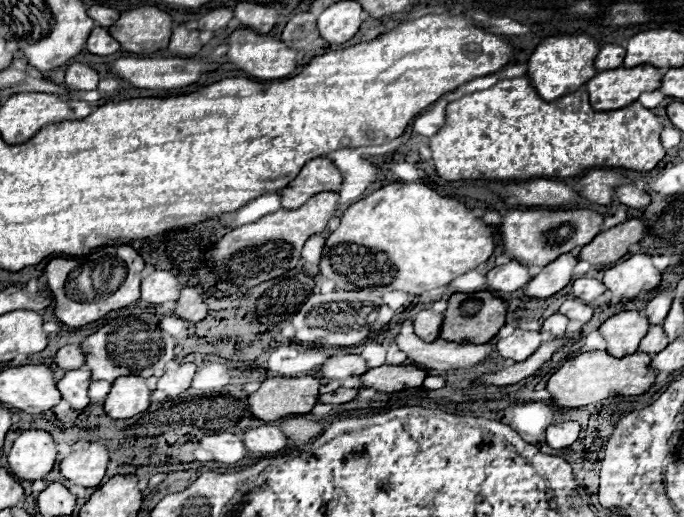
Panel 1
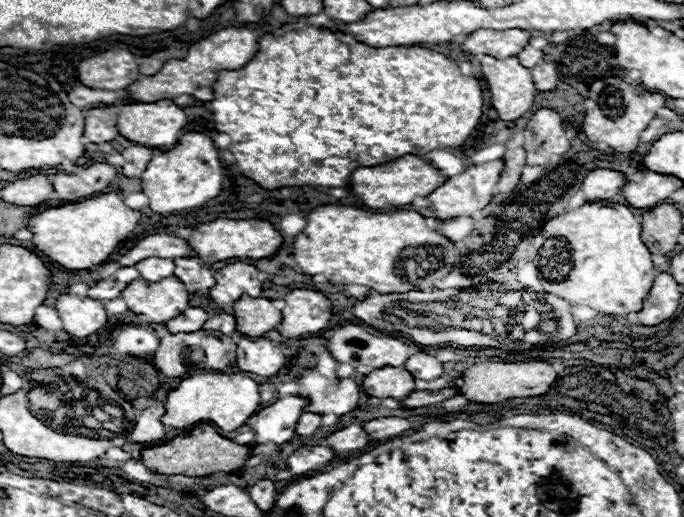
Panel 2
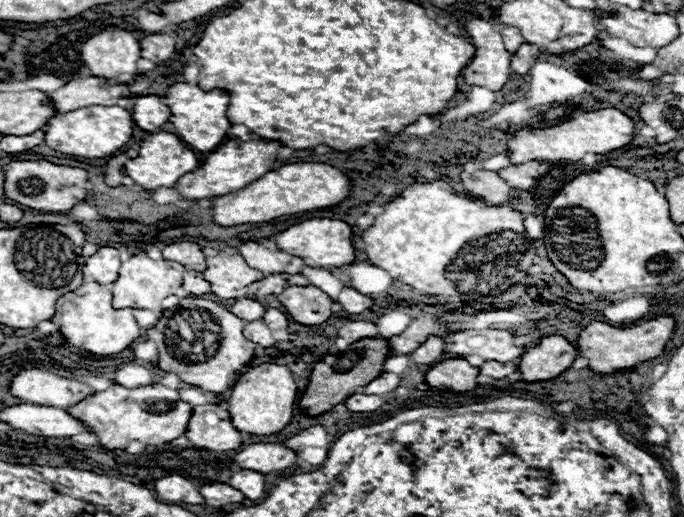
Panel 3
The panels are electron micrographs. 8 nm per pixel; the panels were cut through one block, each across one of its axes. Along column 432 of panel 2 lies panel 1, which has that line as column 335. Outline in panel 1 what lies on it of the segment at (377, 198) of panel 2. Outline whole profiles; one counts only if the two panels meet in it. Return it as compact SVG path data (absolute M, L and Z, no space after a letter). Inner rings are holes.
M314 158L306 162L306 166L296 176L296 180L290 182L278 194L282 198L282 208L294 210L300 208L314 194L326 190L340 190L340 184L342 184L342 176L332 162L328 158Z

